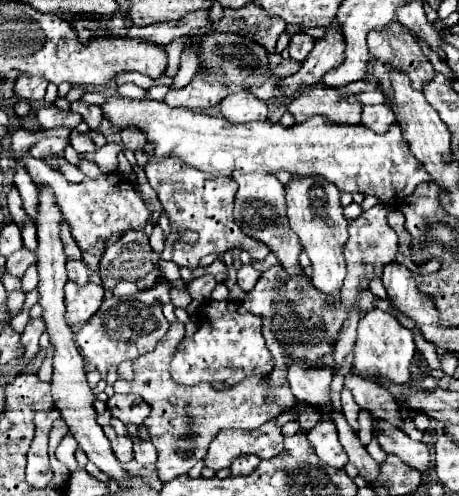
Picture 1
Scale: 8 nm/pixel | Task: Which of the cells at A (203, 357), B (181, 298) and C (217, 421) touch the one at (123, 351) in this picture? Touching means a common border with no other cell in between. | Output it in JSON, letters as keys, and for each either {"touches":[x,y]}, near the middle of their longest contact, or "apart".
{"A":"apart","B":{"touches":[169,293]},"C":{"touches":[155,346]}}

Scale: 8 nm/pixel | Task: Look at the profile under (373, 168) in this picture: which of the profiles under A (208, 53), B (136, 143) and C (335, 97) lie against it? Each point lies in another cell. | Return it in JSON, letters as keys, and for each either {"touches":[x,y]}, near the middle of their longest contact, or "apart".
{"A":{"touches":[184,107]},"B":{"touches":[136,128]},"C":{"touches":[328,120]}}

